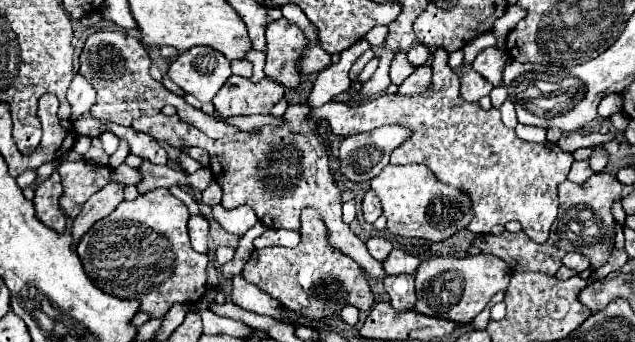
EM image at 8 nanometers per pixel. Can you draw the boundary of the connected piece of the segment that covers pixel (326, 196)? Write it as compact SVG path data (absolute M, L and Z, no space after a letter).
M289 104L281 120L281 126L269 124L257 132L237 132L229 138L219 140L213 140L195 126L181 122L177 114L155 114L149 118L137 118L133 122L133 128L151 134L155 140L165 140L175 148L205 148L211 158L209 168L213 172L213 180L223 188L221 206L231 210L247 204L255 210L259 222L263 222L267 228L299 230L301 210L315 208L327 226L329 244L335 250L341 250L345 256L353 258L367 276L383 280L387 276L383 264L369 254L365 242L361 242L341 220L341 190L335 186L333 176L329 174L329 158L323 146L323 138L317 130L317 122L309 118L309 106Z

